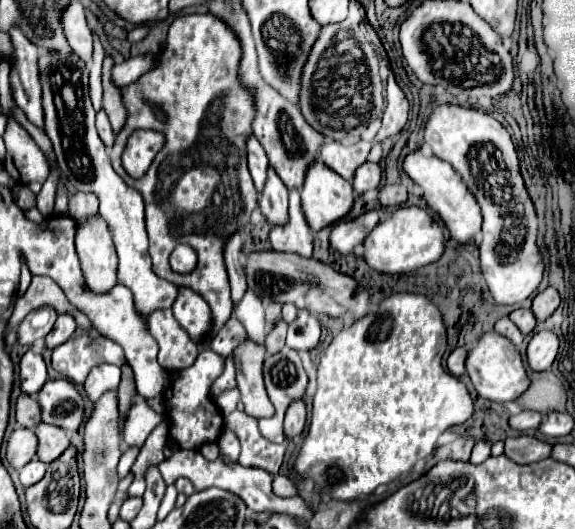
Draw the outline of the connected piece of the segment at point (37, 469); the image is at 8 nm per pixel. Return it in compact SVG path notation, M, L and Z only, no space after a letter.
M37 457L31 459L31 461L19 471L19 479L21 479L23 487L31 487L31 485L35 485L37 481L41 481L43 475L45 475L45 469L47 469L47 465L41 463Z

